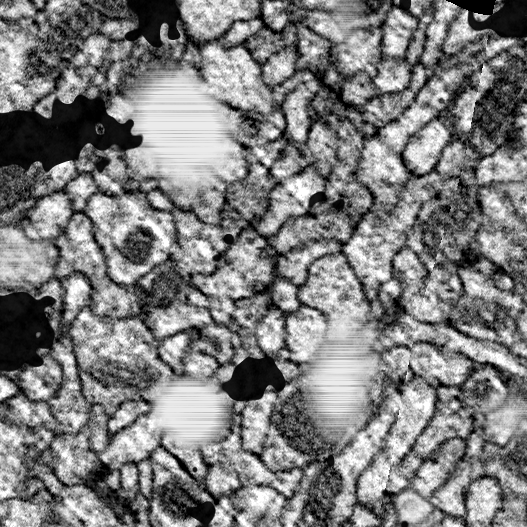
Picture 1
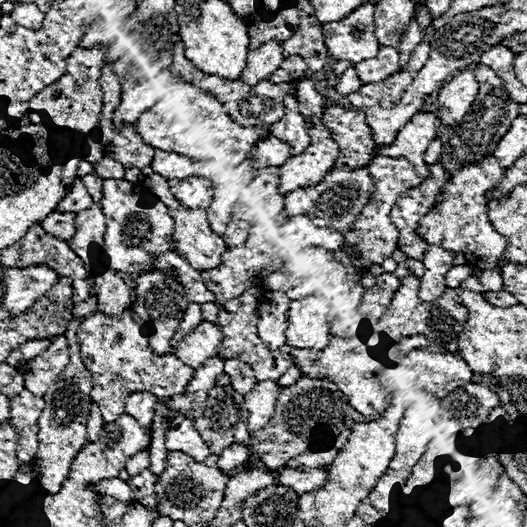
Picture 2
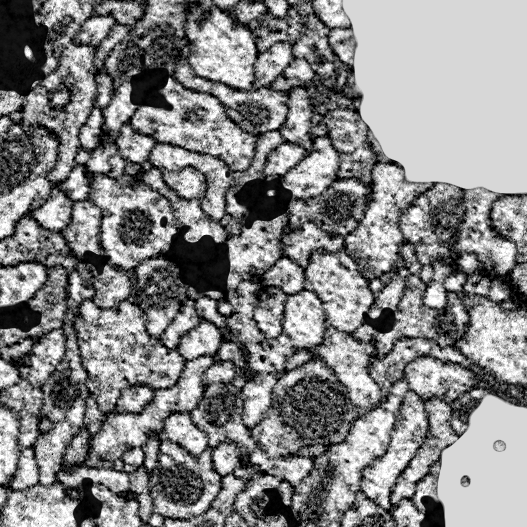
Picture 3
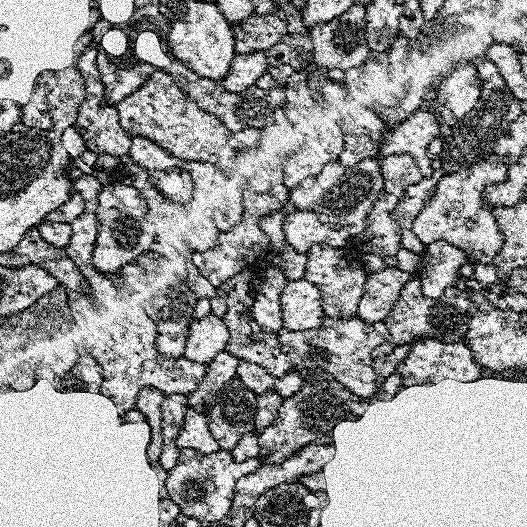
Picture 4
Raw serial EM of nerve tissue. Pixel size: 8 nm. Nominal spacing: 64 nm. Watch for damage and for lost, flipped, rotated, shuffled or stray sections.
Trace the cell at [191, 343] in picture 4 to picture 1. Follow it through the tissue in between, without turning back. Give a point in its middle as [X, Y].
[200, 369]

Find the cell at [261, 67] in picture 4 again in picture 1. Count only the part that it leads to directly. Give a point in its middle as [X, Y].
[283, 65]

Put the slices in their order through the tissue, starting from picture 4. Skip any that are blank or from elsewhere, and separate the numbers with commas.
4, 2, 3, 1

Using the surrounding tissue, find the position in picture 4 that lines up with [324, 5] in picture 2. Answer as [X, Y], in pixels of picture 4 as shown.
[314, 9]

